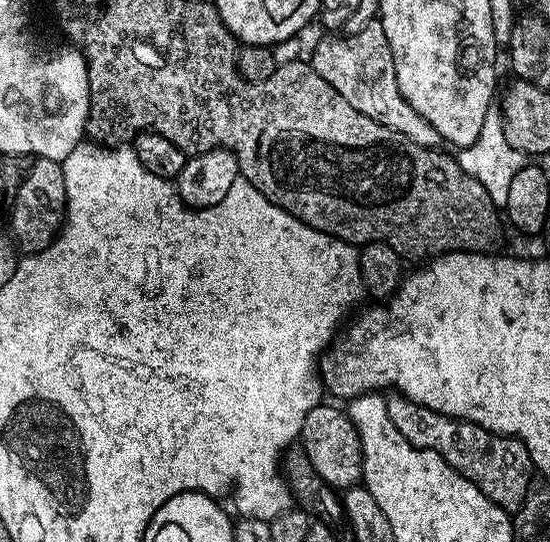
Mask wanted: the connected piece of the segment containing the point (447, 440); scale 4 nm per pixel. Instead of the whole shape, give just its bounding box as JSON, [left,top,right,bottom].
[387,394,534,514]

